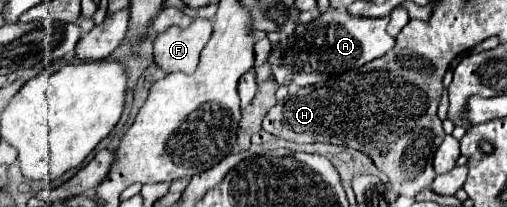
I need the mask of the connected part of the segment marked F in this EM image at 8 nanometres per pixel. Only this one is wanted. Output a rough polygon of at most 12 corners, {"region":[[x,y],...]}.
{"region":[[213,19],[169,27],[155,39],[155,63],[193,73]]}

